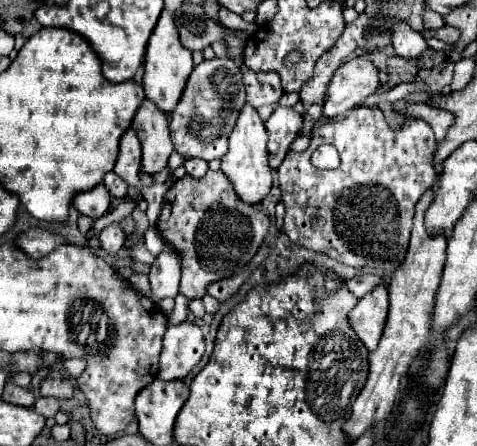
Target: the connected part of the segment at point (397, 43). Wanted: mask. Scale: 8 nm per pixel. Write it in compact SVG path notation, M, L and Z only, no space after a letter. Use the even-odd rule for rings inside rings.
M398 23L392 27L392 47L398 55L406 59L418 59L424 51L428 51L428 43L422 35L412 31L410 27L404 27L404 23Z

